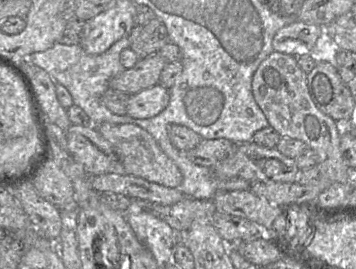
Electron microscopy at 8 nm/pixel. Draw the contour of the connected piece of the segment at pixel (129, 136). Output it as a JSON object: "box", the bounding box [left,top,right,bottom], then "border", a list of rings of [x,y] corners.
{"box":[97,122,183,188],"border":[[[104,122],[97,127],[97,130],[108,142],[111,143],[118,158],[119,172],[112,173],[132,175],[169,188],[177,188],[181,184],[183,176],[179,168],[173,160],[162,151],[155,139],[144,129],[133,124],[112,124]]]}

